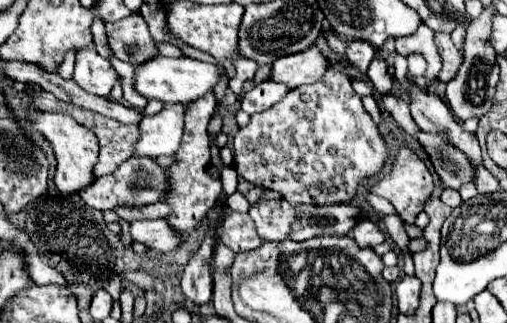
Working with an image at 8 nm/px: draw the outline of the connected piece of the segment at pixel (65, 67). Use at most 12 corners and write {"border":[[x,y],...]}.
{"border":[[70,49],[64,55],[58,75],[64,79],[72,77],[74,55],[78,49]]}

